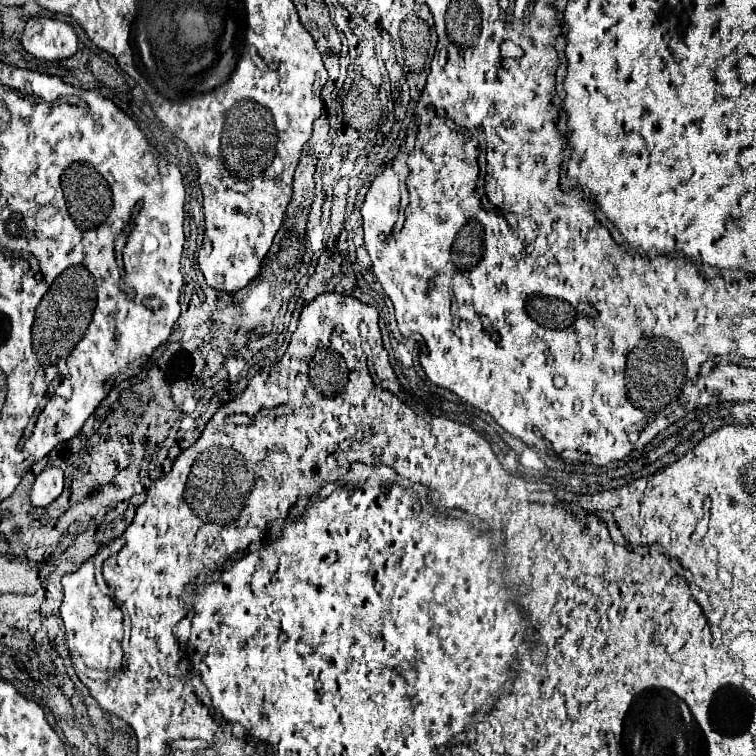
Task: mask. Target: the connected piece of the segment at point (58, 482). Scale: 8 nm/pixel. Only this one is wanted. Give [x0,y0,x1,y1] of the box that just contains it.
[29,468,63,508]

